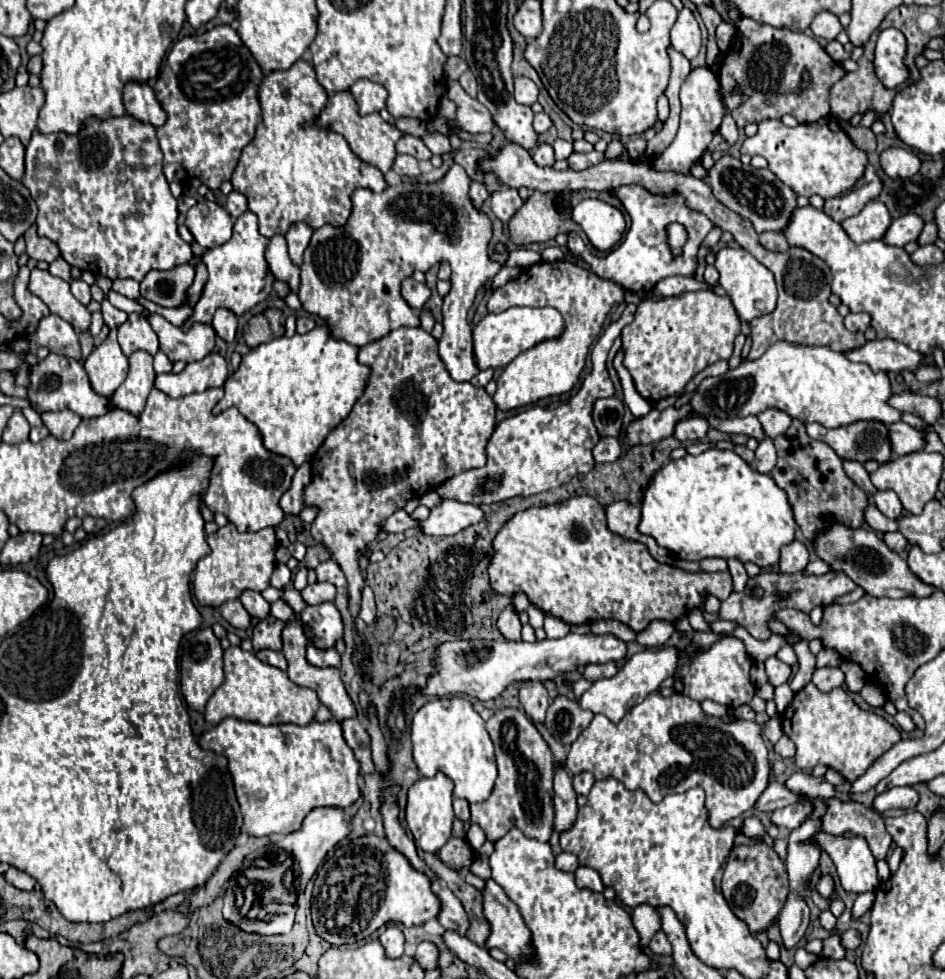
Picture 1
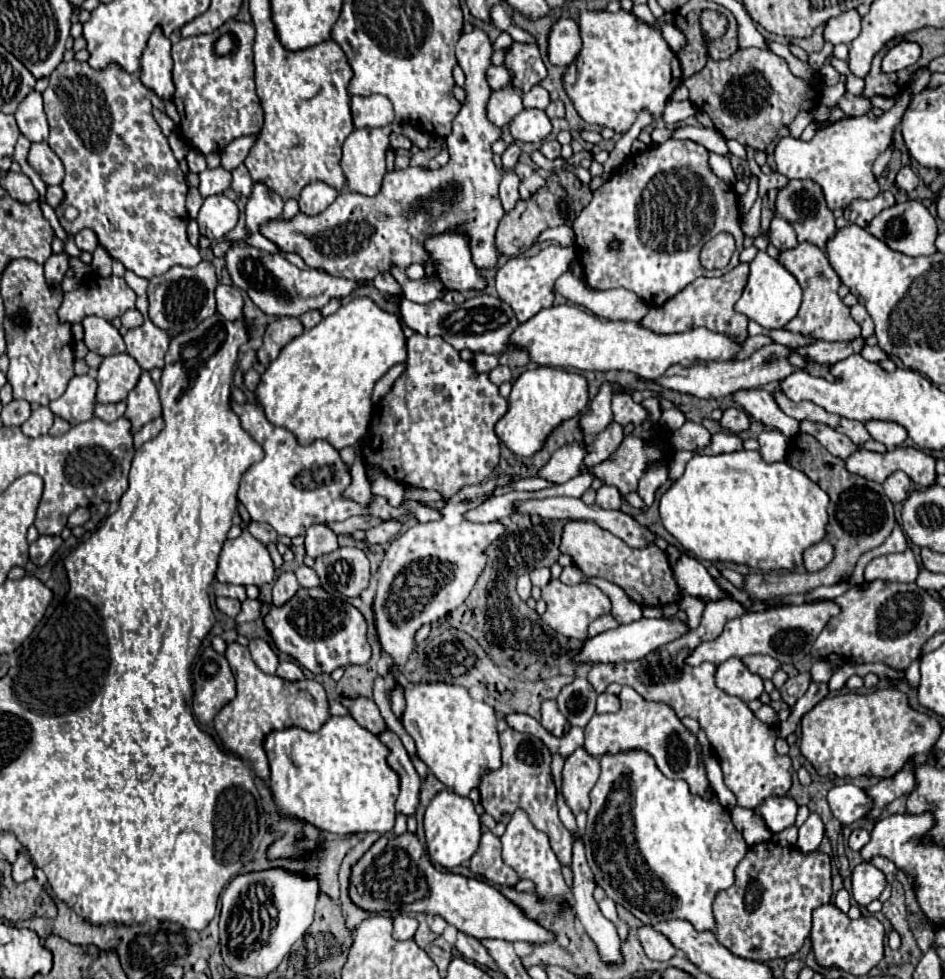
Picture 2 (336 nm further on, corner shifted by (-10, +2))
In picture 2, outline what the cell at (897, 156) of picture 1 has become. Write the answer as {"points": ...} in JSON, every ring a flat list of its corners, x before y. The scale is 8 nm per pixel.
{"points":[[910,166,902,168,898,174,896,174,896,186,900,190,906,190,906,192,912,192,916,186,918,186,918,176,912,172]]}

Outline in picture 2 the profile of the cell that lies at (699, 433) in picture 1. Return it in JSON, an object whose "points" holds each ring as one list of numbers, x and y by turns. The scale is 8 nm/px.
{"points":[[728,408,720,420,724,430,730,430,734,434,744,432,750,428,750,416,742,408]]}

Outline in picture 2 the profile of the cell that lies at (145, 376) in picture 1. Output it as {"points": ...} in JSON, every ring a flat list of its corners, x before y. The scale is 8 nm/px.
{"points":[[144,372,140,376,140,382,128,394,126,402,128,402,128,408,126,408,124,416,126,416,126,420,130,420,132,434,136,434,144,424,148,424,150,420,154,420,154,418,158,418,162,414,158,388,152,382,148,372]]}

